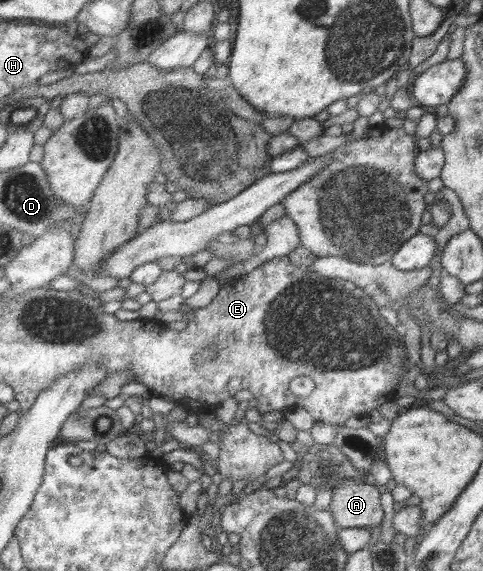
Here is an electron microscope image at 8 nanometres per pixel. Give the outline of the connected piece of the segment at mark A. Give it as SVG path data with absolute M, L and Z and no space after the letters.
M350 478L335 487L335 499L330 508L336 516L336 522L343 528L376 528L384 520L384 510L380 506L380 490L371 479Z

